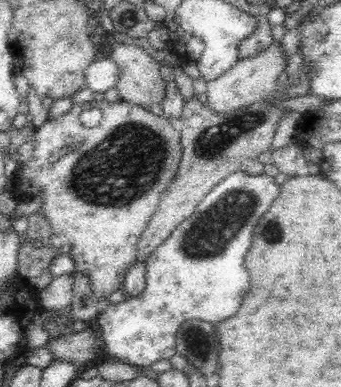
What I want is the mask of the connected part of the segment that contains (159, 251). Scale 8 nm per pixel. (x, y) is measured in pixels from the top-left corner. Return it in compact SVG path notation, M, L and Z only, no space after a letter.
M235 171L215 185L191 216L185 218L171 236L148 256L143 292L117 304L109 303L105 310L99 312L96 323L101 340L100 355L107 360L119 359L145 371L158 360L169 360L176 353L175 334L186 320L199 318L215 325L215 322L231 318L239 310L247 288L251 288L251 278L245 268L245 254L247 248L251 248L253 230L279 196L279 188L281 185L275 182L275 177L265 172L251 175Z

